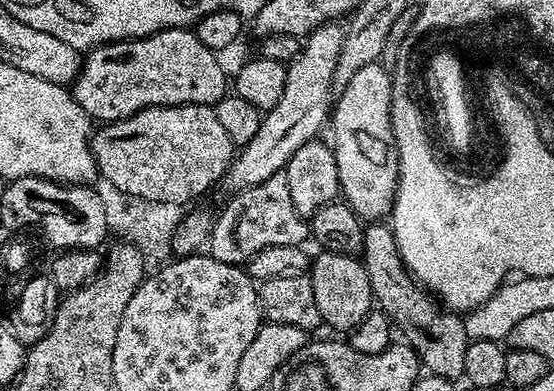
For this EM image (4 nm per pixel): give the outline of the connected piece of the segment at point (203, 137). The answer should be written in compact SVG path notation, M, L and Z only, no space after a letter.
M204 105L149 107L98 130L92 135L92 150L99 176L124 193L148 201L189 204L189 199L204 194L213 183L221 180L236 154L234 143L228 141L228 133L224 133L213 107Z

